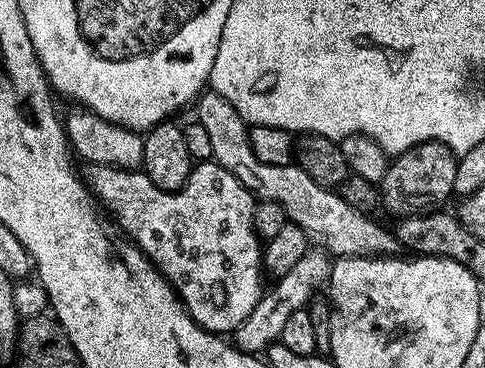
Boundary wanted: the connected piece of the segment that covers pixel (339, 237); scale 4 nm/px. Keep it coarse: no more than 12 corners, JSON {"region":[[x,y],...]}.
{"region":[[220,93],[196,101],[213,163],[335,257],[392,256],[397,236],[297,163],[260,162]]}

